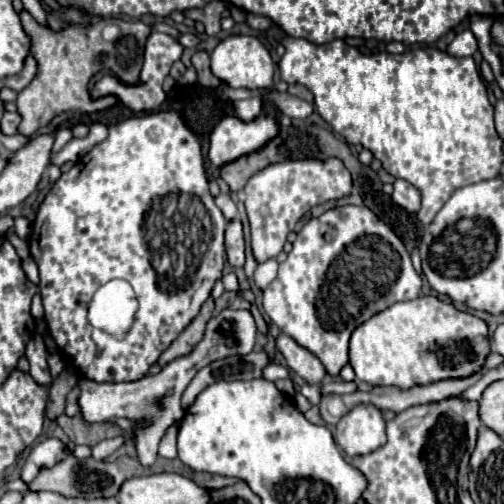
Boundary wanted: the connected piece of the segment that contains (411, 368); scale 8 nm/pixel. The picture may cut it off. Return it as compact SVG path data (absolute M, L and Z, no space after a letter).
M436 296L396 302L362 322L350 336L350 366L358 380L374 386L410 388L432 380L470 376L488 352L488 326L478 316L460 312Z

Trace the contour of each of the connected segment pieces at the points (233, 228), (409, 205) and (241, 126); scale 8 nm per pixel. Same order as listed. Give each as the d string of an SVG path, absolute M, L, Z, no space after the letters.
M230 220L226 226L226 254L230 266L244 264L244 238L242 238L242 224L240 220Z
M406 180L394 182L392 200L408 212L418 212L418 208L420 208L420 192L412 184L408 184Z
M258 116L252 122L244 122L238 118L232 120L224 118L210 134L208 158L214 166L222 166L248 152L260 150L276 134L278 124L268 116Z

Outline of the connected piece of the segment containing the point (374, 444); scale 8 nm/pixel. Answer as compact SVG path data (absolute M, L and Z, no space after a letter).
M372 404L354 406L336 426L334 442L352 458L364 456L386 444L386 420Z

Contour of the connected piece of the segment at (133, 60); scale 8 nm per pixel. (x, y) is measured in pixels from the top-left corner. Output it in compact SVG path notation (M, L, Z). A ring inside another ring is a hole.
M102 18L102 22L90 26L66 24L58 32L54 32L50 26L24 26L24 30L32 40L32 56L38 62L38 74L18 94L16 100L18 114L22 116L18 132L24 136L32 136L40 126L48 124L58 112L68 112L68 110L100 112L104 108L114 106L116 96L104 96L96 100L90 96L88 90L90 78L98 72L112 72L124 84L136 84L142 68L144 44L152 32L150 26L140 20L124 22L122 18ZM108 24L116 24L122 30L116 42L106 42L102 38L102 30Z

